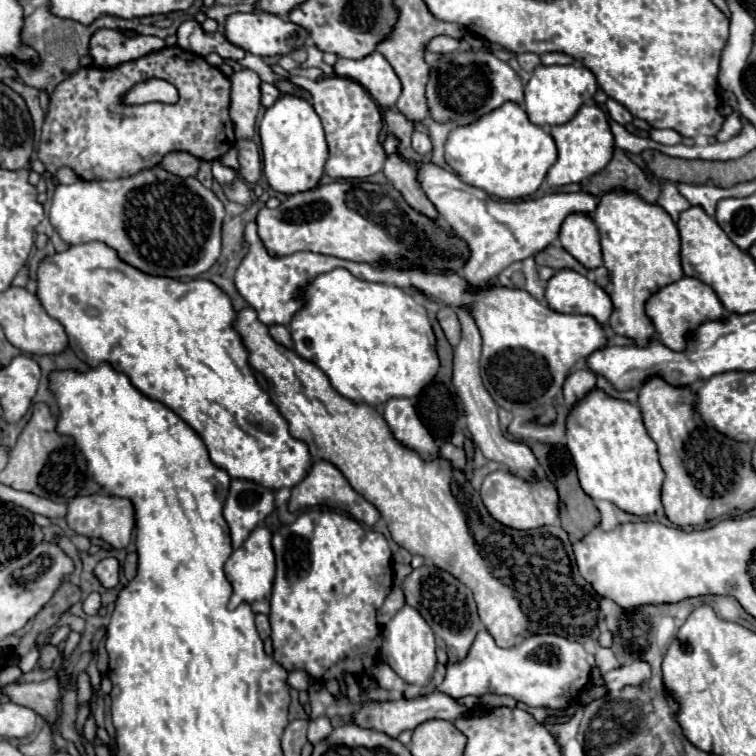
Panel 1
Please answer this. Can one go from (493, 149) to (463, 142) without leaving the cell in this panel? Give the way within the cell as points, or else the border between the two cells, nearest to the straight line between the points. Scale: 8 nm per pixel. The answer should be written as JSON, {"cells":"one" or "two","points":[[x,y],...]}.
{"cells":"one","points":[[476,149]]}

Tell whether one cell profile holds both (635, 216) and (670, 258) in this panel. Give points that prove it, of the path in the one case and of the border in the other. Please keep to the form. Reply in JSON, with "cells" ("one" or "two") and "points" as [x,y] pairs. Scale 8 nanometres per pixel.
{"cells":"one","points":[[668,224]]}

